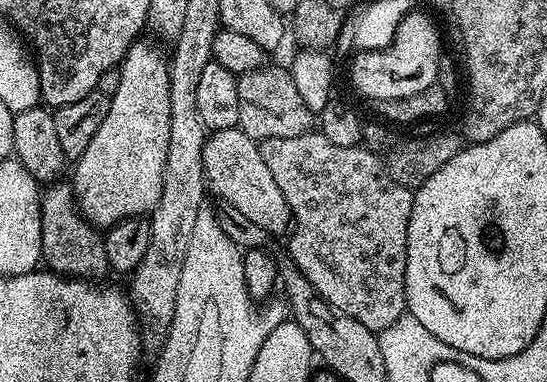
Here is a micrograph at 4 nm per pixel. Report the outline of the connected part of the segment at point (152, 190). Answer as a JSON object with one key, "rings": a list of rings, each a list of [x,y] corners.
{"rings":[[[138,42],[131,45],[129,53],[125,55],[123,63],[120,65],[121,73],[119,74],[119,90],[109,97],[109,109],[107,118],[103,118],[103,126],[95,133],[95,138],[87,145],[87,150],[75,162],[77,168],[71,177],[73,185],[73,197],[77,200],[77,208],[85,216],[86,220],[98,230],[107,230],[111,225],[118,224],[120,220],[126,220],[132,216],[142,218],[148,217],[152,213],[154,206],[159,202],[159,194],[163,194],[163,174],[165,173],[165,163],[167,162],[167,138],[171,138],[171,90],[169,89],[169,60],[153,44],[144,44]]]}

